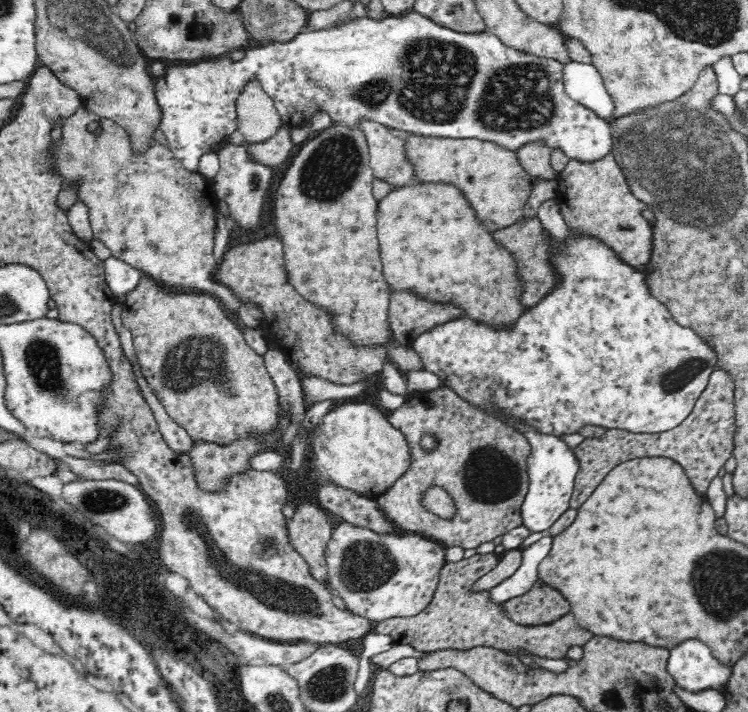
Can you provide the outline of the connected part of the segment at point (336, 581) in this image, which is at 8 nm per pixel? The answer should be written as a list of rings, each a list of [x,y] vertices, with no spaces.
[[[342,521],[332,529],[325,550],[327,575],[325,587],[344,600],[345,608],[354,616],[374,624],[393,621],[394,618],[416,618],[430,608],[438,595],[438,586],[446,566],[446,549],[432,538],[406,532],[378,533]]]

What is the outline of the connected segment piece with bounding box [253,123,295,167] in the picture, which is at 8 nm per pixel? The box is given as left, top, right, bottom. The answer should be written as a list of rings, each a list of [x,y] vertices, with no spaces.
[[[283,123],[280,124],[276,128],[274,136],[254,144],[253,154],[257,157],[258,161],[262,161],[270,166],[275,167],[282,164],[290,156],[290,152],[292,152],[292,148],[295,145],[291,133],[290,126]]]

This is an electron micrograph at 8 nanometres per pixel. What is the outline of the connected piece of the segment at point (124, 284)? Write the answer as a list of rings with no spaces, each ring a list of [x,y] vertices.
[[[114,257],[104,261],[103,267],[105,268],[105,282],[118,301],[122,301],[125,292],[132,290],[141,277],[138,269]]]

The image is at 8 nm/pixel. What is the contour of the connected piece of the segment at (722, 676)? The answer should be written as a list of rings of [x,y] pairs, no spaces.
[[[698,641],[684,642],[670,650],[667,665],[674,686],[698,694],[704,690],[721,691],[731,671],[714,659],[711,650]]]

